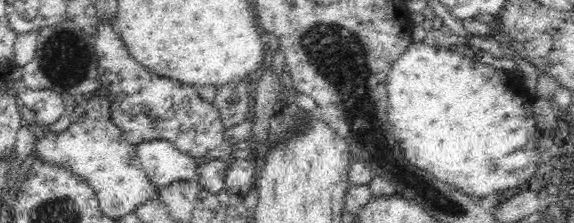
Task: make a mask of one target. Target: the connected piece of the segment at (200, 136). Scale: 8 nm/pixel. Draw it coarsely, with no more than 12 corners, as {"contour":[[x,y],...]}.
{"contour":[[113,21],[95,35],[111,121],[135,145],[162,139],[230,162],[245,197],[257,166],[232,155],[222,115],[194,85],[152,74]]}

